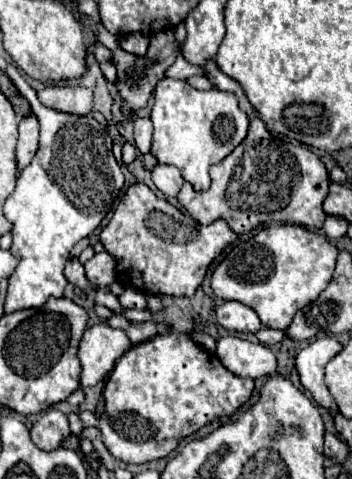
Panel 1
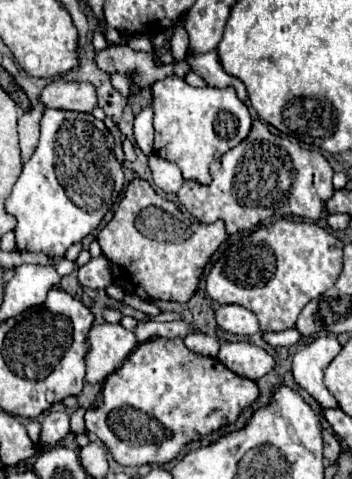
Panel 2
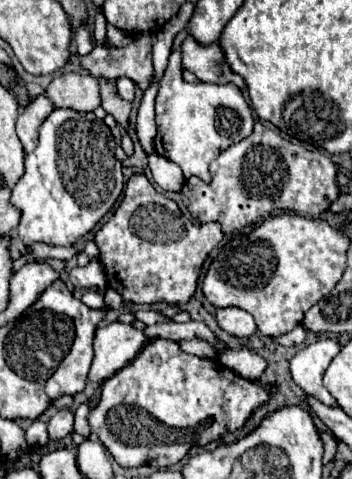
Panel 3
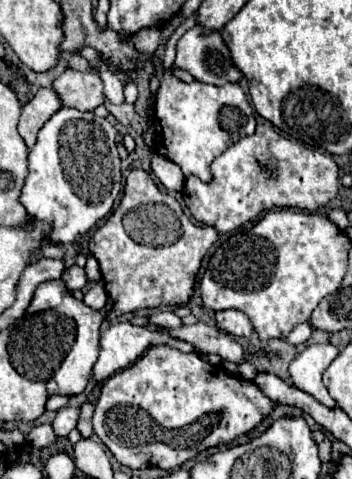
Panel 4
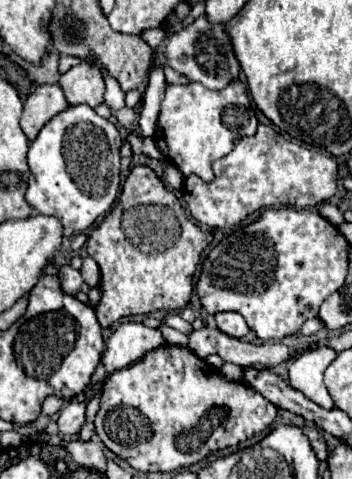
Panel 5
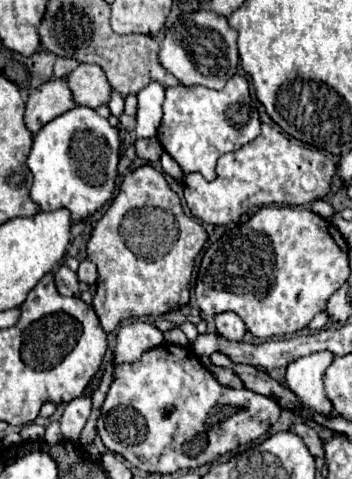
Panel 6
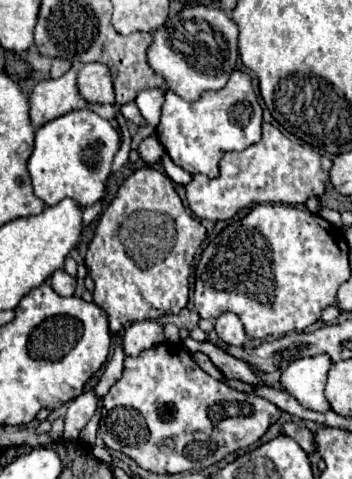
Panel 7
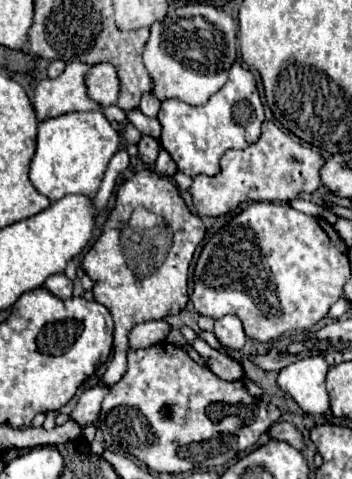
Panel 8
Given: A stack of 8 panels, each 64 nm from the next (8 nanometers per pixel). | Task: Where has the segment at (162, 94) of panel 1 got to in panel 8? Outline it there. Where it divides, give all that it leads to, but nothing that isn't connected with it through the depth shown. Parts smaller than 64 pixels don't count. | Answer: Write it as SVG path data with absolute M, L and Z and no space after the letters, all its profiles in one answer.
M236 62L230 68L228 82L208 100L208 104L188 106L180 100L166 100L166 102L162 102L158 120L162 124L162 148L166 148L168 154L174 158L174 162L178 164L178 170L192 176L192 178L198 174L214 176L214 174L218 174L218 162L226 150L246 148L260 138L260 126L264 122L264 106L262 106L260 96L258 96L254 74L246 68L242 68L240 62Z

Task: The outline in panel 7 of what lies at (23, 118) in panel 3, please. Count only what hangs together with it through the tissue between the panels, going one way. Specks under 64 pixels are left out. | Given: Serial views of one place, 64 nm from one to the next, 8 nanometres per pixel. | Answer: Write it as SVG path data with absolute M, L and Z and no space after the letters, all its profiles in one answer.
M72 66L62 78L42 80L40 84L34 86L30 96L30 118L36 128L58 116L68 114L70 110L82 108L88 108L106 120L116 118L118 110L114 104L90 104L80 96L76 88L76 76L78 68Z

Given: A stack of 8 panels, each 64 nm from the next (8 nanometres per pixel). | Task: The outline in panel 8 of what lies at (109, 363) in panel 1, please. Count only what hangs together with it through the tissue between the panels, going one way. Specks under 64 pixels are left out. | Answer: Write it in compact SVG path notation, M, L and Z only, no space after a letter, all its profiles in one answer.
M150 320L150 322L142 322L138 324L128 340L130 340L130 348L138 350L138 348L148 348L152 344L158 344L158 342L164 342L168 332L172 330L172 326L166 322L166 320Z

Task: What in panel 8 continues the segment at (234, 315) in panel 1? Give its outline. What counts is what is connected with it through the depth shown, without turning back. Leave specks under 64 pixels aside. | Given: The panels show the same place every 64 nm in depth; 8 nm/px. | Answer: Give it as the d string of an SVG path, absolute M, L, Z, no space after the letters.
M224 316L224 318L216 320L212 332L218 338L218 342L230 350L242 350L244 342L246 342L242 322L236 316Z

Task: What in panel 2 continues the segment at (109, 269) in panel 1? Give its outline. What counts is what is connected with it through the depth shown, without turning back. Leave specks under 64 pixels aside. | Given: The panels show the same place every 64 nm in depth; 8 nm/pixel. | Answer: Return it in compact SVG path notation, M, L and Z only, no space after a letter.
M100 256L100 258L92 258L86 266L78 268L76 278L80 282L80 286L84 288L92 288L92 290L104 290L106 286L110 286L112 276L110 276L110 262Z

